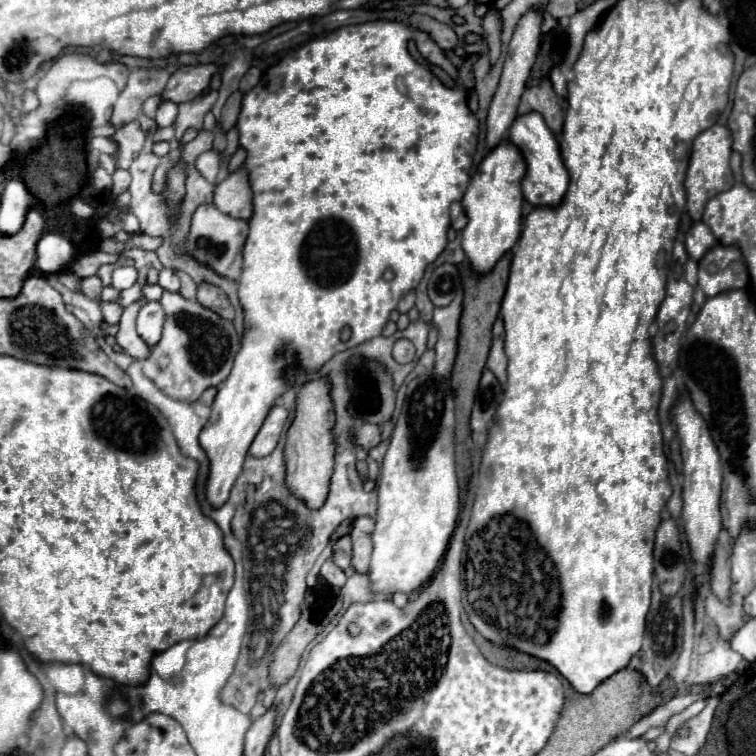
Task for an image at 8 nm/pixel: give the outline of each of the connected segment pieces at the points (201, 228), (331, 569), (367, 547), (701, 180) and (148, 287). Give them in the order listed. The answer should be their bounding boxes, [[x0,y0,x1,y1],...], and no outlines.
[[186,204,248,280],[320,560,346,588],[350,516,374,572],[684,124,734,220],[142,284,162,300]]

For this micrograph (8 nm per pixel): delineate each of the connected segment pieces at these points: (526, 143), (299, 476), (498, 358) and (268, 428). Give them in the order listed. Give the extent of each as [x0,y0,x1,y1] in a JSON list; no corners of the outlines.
[[508,112,568,206],[284,376,336,510],[488,318,506,384],[248,406,288,458]]

